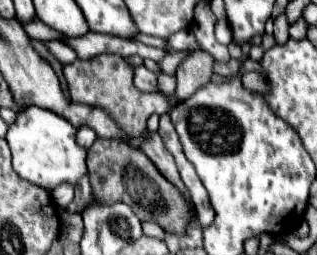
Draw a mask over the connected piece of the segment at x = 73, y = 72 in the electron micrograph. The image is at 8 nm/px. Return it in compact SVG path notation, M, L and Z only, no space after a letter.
M103 54L91 60L75 60L71 64L65 64L63 72L69 84L71 100L103 108L117 120L117 124L129 134L129 138L137 138L147 130L147 120L151 114L169 112L169 102L163 94L143 94L133 86L133 68L121 56Z

